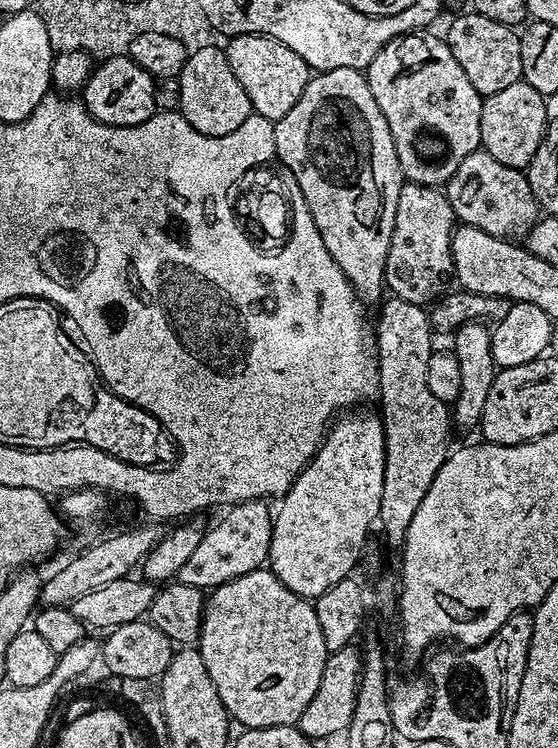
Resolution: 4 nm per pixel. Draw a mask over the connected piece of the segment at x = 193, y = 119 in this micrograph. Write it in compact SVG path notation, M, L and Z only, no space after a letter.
M206 46L205 49L189 51L186 66L178 77L180 84L180 108L179 115L186 118L186 122L195 132L201 132L203 136L225 136L242 122L246 122L248 116L253 115L250 98L246 98L246 90L242 90L242 82L234 78L234 70L230 70L228 53L223 48Z

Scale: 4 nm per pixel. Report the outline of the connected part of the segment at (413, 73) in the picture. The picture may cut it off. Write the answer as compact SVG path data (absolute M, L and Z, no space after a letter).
M409 32L407 36L399 36L382 46L374 62L370 62L366 75L370 94L374 94L374 102L378 102L378 110L382 110L386 126L390 126L405 181L435 188L447 185L462 158L481 147L480 123L484 102L480 92L470 86L470 78L466 78L462 66L458 66L458 58L454 58L447 39L424 35L428 34Z

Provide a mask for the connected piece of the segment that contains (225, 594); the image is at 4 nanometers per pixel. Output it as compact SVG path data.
M267 567L242 574L242 578L234 578L207 593L198 651L229 717L238 719L247 729L295 725L310 698L314 698L318 682L322 682L322 670L328 657L313 601L282 586Z

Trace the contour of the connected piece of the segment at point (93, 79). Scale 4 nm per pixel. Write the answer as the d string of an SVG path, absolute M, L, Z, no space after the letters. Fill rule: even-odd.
M109 56L101 59L88 75L88 81L82 89L82 103L95 120L106 126L138 126L158 111L156 88L157 81L146 70L142 70L142 66L138 66L131 56Z

